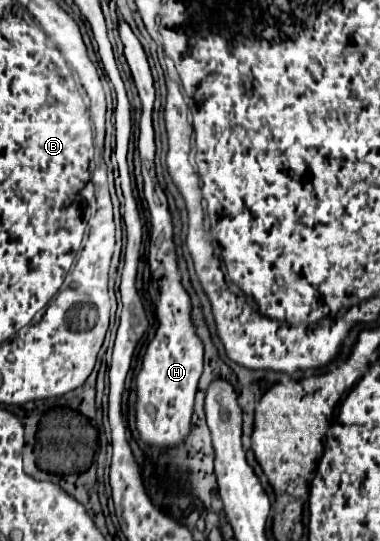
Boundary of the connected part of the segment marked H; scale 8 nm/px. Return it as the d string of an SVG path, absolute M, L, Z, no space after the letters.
M120 21L120 37L124 41L124 55L130 65L134 83L138 87L140 99L142 99L142 119L140 119L140 137L138 137L138 149L140 149L140 163L142 163L142 177L144 177L144 197L150 211L150 255L148 265L150 267L162 267L164 275L160 281L154 281L150 285L150 297L156 305L156 319L158 319L158 333L150 341L142 371L136 377L136 427L144 441L154 443L158 447L168 447L172 443L184 441L190 431L190 417L194 409L194 395L198 391L198 381L202 375L202 341L196 335L196 325L192 321L192 303L190 295L182 287L182 275L176 261L176 247L174 247L174 223L172 213L168 209L168 199L164 191L160 189L160 183L156 179L156 143L154 143L154 127L152 127L152 107L154 107L154 79L152 71L146 59L146 53L138 41L138 37L132 33L132 29Z

